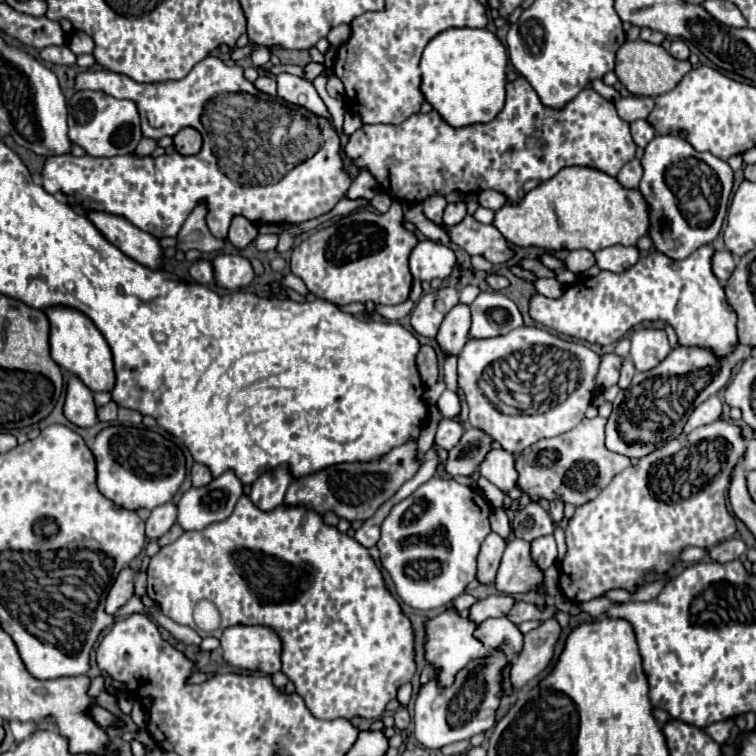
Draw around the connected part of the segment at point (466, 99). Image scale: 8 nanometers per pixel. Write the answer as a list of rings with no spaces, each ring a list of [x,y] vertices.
[[[446,29],[422,53],[422,93],[452,127],[492,121],[504,107],[506,63],[504,45],[488,29]]]

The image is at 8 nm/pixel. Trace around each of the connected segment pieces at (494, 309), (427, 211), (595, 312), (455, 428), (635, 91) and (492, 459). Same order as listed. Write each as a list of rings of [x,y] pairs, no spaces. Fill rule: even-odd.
[[[496,291],[480,293],[470,305],[472,329],[470,337],[496,337],[522,325],[522,315],[514,301]]]
[[[433,195],[432,197],[428,197],[428,201],[424,203],[424,215],[430,219],[430,221],[434,221],[434,223],[440,223],[442,225],[442,219],[444,208],[447,205],[445,196],[443,195]]]
[[[704,245],[682,261],[670,261],[652,251],[624,273],[600,271],[596,277],[580,279],[566,287],[560,299],[532,297],[530,315],[534,321],[596,345],[610,345],[642,321],[666,321],[678,335],[678,345],[702,347],[714,357],[728,357],[738,347],[736,311],[726,301],[724,289],[710,269],[712,247]]]
[[[443,419],[437,428],[435,443],[449,451],[456,446],[462,436],[463,427],[452,419]]]
[[[642,39],[626,41],[618,53],[616,53],[616,69],[620,83],[632,93],[632,95],[646,95],[646,97],[658,97],[662,93],[672,91],[680,79],[690,71],[690,61],[678,61],[674,59],[662,45],[646,43]]]
[[[504,449],[490,451],[484,461],[480,463],[480,475],[494,483],[498,489],[508,491],[516,487],[516,469],[514,469],[514,455],[506,453]]]

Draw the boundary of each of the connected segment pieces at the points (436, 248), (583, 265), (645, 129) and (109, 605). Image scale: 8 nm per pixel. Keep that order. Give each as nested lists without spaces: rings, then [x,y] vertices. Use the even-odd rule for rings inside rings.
[[[422,239],[410,253],[410,273],[414,279],[432,281],[434,277],[448,277],[456,263],[456,255],[450,247]]]
[[[578,249],[578,251],[570,251],[570,255],[566,257],[566,267],[572,271],[572,273],[584,273],[588,271],[592,265],[596,265],[596,259],[594,259],[594,253],[588,251],[588,249]]]
[[[646,119],[632,121],[630,123],[630,131],[632,131],[632,137],[634,137],[638,147],[646,147],[648,141],[652,141],[656,137],[656,129]]]
[[[126,567],[116,577],[116,581],[106,597],[106,613],[108,615],[114,615],[134,595],[134,575],[136,573],[130,567]]]

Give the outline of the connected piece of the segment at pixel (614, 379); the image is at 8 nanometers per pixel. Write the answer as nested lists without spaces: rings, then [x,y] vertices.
[[[608,353],[600,361],[600,369],[596,375],[596,389],[606,389],[618,383],[618,371],[620,371],[622,359],[616,353]]]

